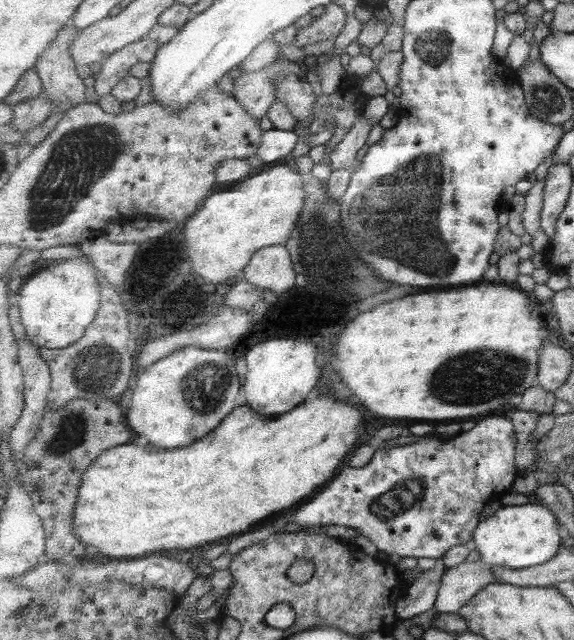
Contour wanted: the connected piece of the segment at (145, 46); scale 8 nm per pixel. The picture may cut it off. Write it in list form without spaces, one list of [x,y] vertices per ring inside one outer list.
[[[148,35],[141,41],[112,53],[112,56],[102,64],[102,71],[95,76],[94,89],[98,96],[97,100],[100,101],[102,97],[113,94],[114,89],[131,74],[134,66],[152,64],[156,61],[160,48],[162,48],[160,42],[152,40]]]

